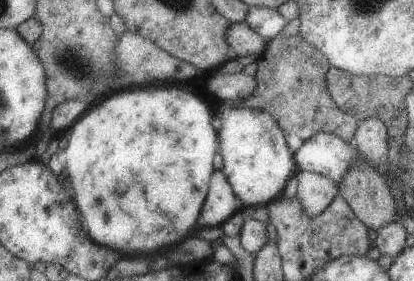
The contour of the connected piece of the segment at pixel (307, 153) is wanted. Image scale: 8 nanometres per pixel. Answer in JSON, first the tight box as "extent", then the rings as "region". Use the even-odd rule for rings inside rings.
{"extent":[293,133,366,186],"region":[[[316,133],[293,153],[298,171],[327,176],[337,186],[352,161],[366,161],[349,142],[332,133]]]}

